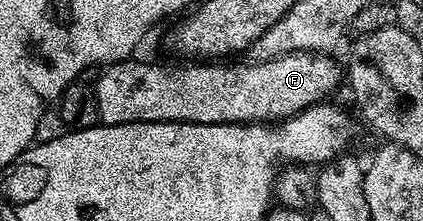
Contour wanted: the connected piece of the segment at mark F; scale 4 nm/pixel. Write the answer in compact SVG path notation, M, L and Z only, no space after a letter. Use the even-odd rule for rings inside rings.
M296 51L295 53L291 53L290 55L284 55L283 57L279 57L278 59L262 59L260 61L249 61L249 64L245 63L237 63L241 61L221 61L221 62L213 62L213 61L193 61L190 62L188 65L181 65L185 67L168 67L165 63L140 63L137 60L137 57L130 57L128 59L122 59L120 63L110 63L108 66L104 68L100 72L102 73L101 76L98 77L97 83L95 82L95 86L93 87L93 92L95 93L95 101L97 102L97 118L100 120L102 124L106 127L110 127L111 125L119 125L120 123L267 123L267 124L274 124L282 119L290 119L292 115L298 115L301 111L306 111L309 107L315 107L318 103L328 100L330 98L329 94L332 93L333 90L336 89L337 86L342 86L343 83L343 67L336 63L335 60L329 59L333 58L330 57L328 54L325 53L318 53L316 51Z

